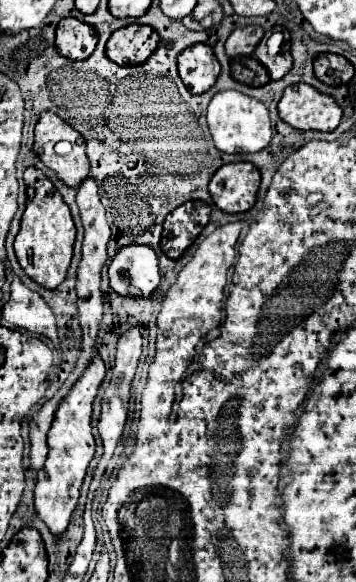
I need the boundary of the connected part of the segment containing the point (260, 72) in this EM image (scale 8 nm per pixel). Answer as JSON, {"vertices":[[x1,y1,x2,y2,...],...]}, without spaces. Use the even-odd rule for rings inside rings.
{"vertices":[[253,56,233,58,231,60,231,74,237,82,243,82,247,86,263,86,269,82,269,72]]}

